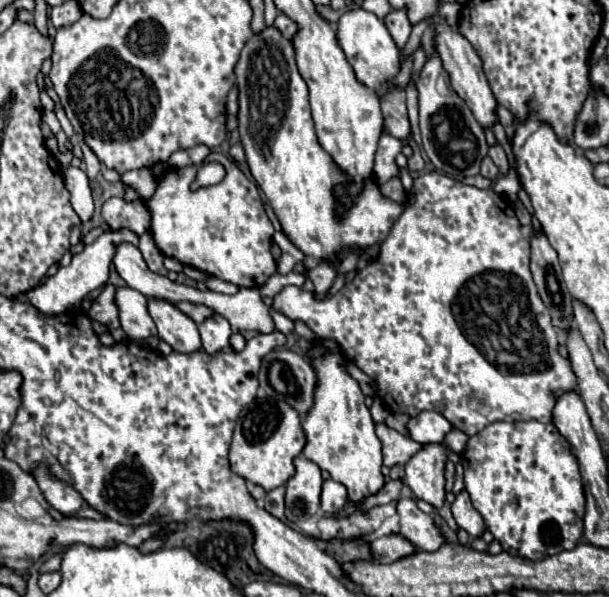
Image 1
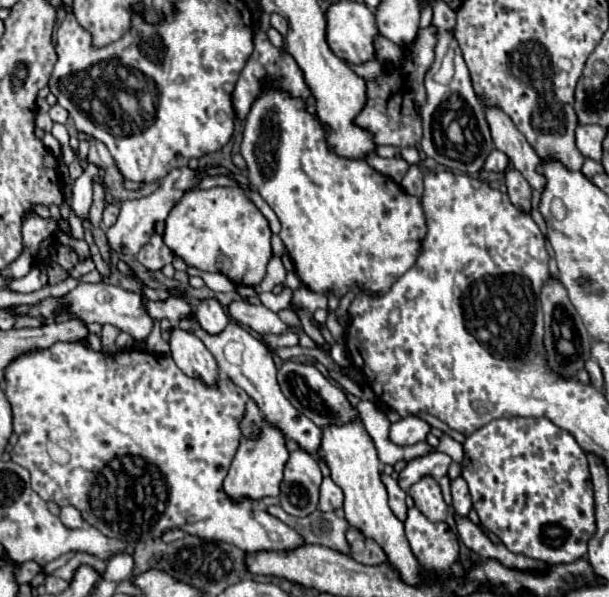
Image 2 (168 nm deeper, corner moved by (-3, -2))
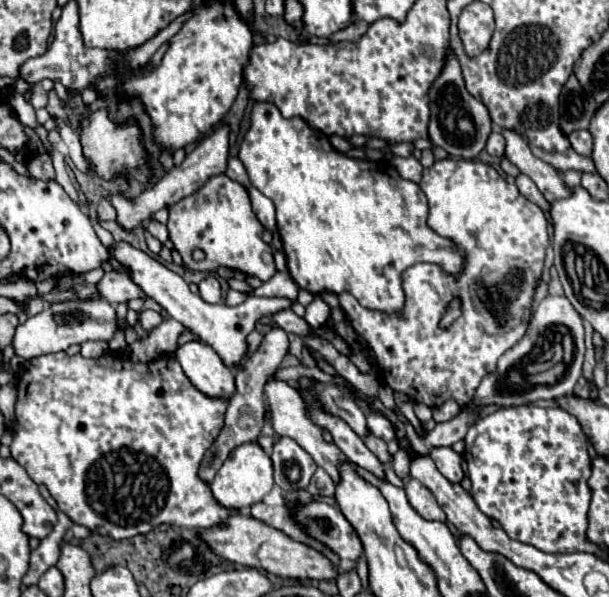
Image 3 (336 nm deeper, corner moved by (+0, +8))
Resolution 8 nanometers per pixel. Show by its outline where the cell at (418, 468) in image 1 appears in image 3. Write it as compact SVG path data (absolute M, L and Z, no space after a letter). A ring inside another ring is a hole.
M411 478L407 484L405 484L405 494L407 494L407 500L409 504L415 508L415 512L419 516L423 516L425 520L437 520L437 522L447 522L447 518L443 516L443 510L439 508L437 500L431 496L431 492L419 484L419 480Z

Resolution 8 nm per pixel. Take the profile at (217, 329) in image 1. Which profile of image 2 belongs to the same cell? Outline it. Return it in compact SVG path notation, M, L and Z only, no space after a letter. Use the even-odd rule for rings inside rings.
M202 300L196 308L196 320L208 334L220 334L228 326L228 316L216 300Z

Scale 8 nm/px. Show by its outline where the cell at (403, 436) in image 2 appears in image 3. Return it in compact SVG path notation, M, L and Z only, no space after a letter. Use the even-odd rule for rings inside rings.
M369 412L369 414L367 414L367 428L369 428L369 432L371 432L373 436L383 438L385 442L395 440L395 430L393 430L391 422L389 422L385 416L381 416L381 414Z

